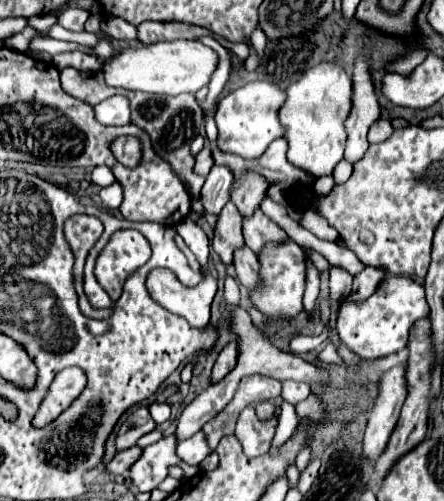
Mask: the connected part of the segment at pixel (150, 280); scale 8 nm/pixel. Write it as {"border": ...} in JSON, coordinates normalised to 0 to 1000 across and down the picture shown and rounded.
{"border":[[[347,535],[347,539],[338,539],[338,547],[329,555],[329,575],[333,575],[338,591],[360,611],[369,611],[374,619],[387,625],[412,631],[432,651],[464,651],[473,643],[475,607],[491,575],[486,555],[464,551],[459,563],[450,563],[437,575],[428,575],[428,571],[414,571],[396,555],[396,547],[387,539],[378,539],[378,535]]]}

